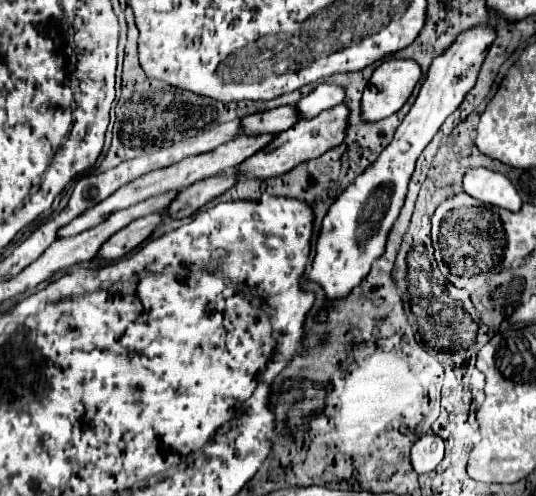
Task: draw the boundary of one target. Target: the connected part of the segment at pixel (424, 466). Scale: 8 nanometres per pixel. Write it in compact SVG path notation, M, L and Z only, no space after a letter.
M418 439L418 441L412 445L410 459L412 459L412 467L416 469L416 473L428 473L428 471L436 469L436 465L444 459L444 453L442 453L442 451L426 451L426 453L422 453L422 449L420 449L420 439Z

